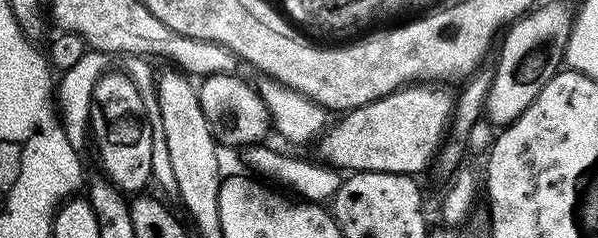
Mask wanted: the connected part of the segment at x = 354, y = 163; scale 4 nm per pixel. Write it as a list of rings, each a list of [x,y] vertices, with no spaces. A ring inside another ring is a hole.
[[[443,84],[402,86],[381,100],[346,111],[340,117],[343,119],[318,139],[318,157],[343,172],[368,170],[419,176],[434,163],[449,134],[455,98],[447,90]]]

